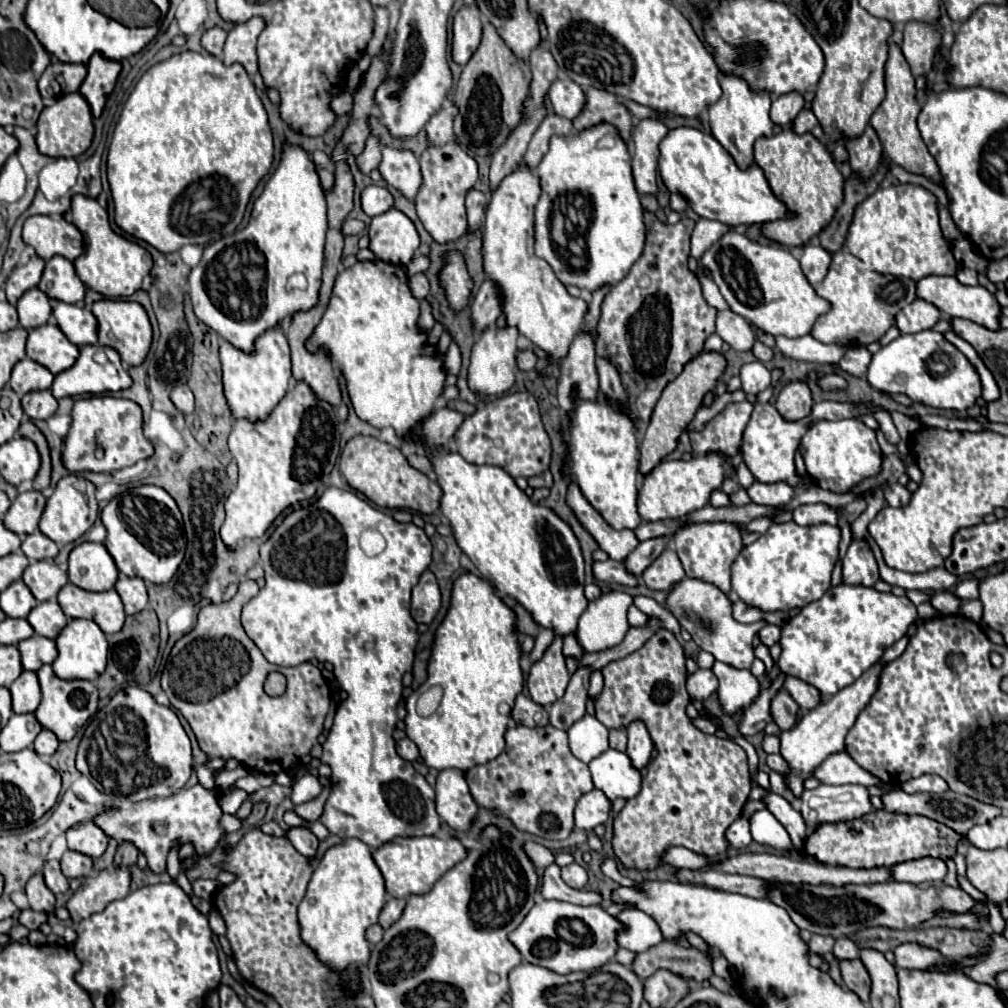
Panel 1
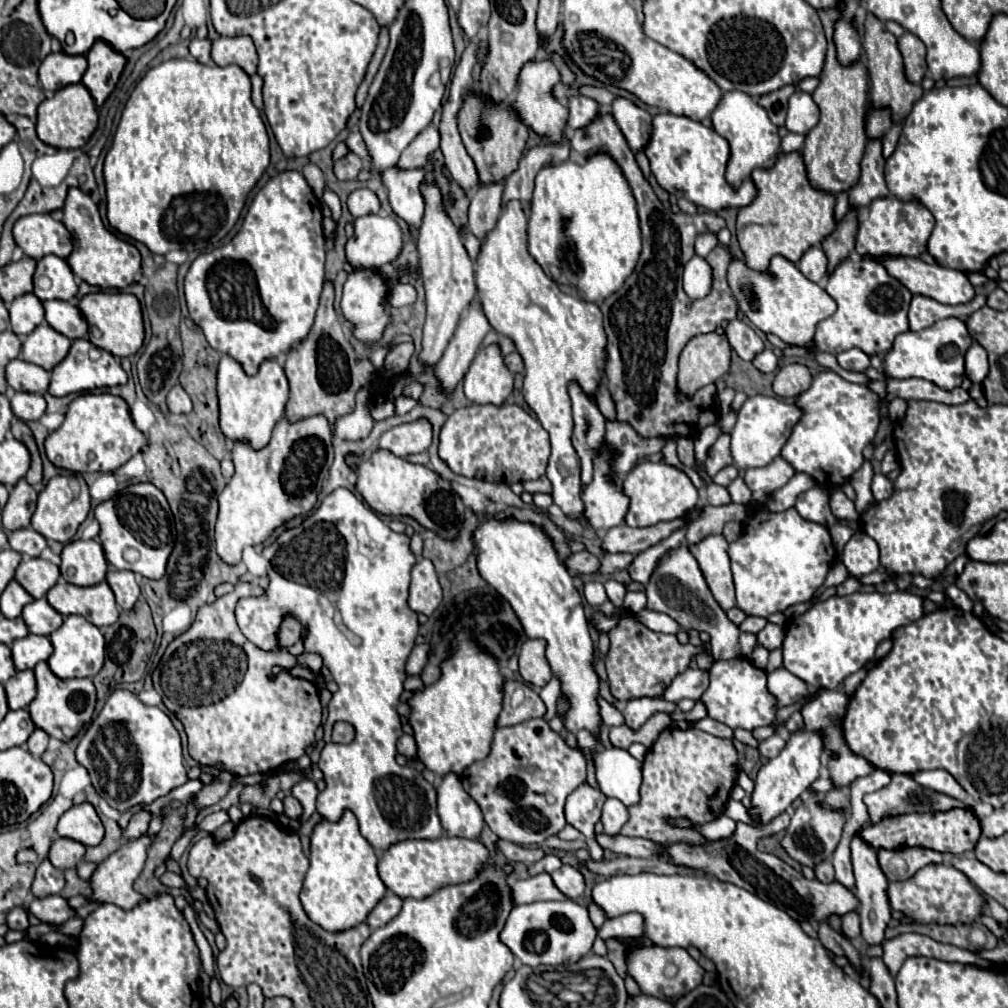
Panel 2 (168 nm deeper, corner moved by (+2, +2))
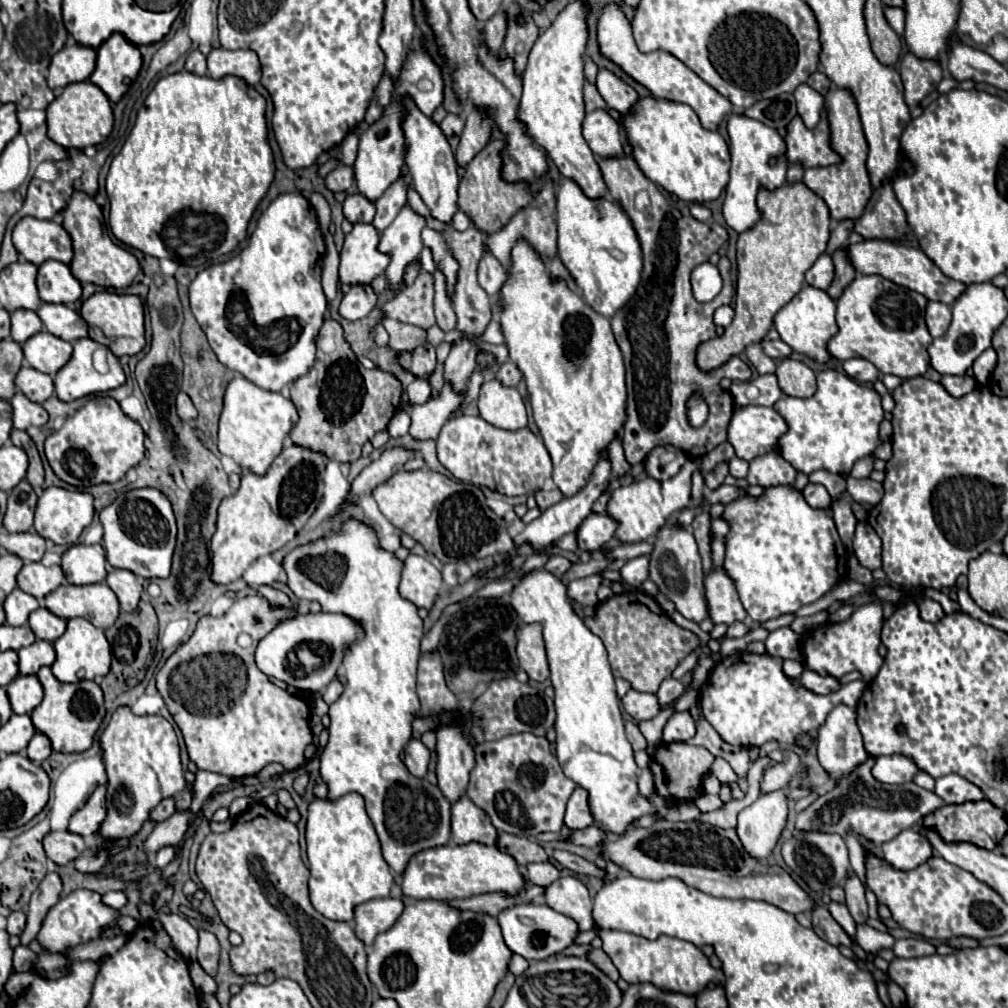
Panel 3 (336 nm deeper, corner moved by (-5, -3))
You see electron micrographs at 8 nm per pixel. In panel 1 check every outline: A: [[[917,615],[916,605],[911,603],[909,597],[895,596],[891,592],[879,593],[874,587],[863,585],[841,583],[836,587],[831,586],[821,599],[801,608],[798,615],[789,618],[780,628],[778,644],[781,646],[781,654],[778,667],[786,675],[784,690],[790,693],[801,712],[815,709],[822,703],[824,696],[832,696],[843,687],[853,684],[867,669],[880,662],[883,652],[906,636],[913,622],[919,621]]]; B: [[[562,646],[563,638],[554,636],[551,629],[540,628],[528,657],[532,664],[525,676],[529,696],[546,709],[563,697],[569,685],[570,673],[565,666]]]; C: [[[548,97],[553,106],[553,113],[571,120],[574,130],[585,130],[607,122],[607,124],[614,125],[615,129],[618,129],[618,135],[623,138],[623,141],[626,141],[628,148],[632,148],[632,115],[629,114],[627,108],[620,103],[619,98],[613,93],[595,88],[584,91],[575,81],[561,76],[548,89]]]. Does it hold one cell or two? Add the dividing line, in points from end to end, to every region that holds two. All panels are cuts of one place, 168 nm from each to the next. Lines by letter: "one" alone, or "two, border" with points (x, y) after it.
A: two, border (786, 676), (794, 676), (812, 684), (823, 696)
B: two, border (554, 636), (542, 655), (531, 663)
C: two, border (585, 91), (583, 107), (572, 121)

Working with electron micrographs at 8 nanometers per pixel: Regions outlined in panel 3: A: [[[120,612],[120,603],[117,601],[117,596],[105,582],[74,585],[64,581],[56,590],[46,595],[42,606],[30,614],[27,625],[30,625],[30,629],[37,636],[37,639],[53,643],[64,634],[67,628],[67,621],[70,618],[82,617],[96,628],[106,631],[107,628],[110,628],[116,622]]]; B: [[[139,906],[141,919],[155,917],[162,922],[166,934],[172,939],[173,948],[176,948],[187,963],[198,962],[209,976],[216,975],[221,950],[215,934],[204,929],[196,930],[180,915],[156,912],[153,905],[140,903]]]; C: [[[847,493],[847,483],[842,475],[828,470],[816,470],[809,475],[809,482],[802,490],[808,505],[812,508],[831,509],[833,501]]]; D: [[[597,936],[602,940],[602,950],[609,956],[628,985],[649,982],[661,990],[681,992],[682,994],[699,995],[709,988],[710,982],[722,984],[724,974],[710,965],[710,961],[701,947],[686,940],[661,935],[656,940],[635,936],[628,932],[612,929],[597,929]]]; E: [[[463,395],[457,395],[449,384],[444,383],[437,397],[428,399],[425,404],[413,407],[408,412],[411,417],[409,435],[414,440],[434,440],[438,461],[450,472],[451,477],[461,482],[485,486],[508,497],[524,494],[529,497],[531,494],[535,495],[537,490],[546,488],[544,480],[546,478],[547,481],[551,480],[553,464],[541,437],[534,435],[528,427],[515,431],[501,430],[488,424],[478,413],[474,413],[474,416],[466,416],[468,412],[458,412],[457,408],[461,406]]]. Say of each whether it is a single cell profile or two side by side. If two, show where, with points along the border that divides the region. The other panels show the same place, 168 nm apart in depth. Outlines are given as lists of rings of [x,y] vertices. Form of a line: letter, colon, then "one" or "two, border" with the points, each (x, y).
A: two, border (42, 606), (54, 613), (66, 621)
B: two, border (197, 930), (197, 946), (197, 961)
C: two, border (809, 482), (821, 483), (833, 500)
D: one
E: two, border (458, 413), (453, 414), (441, 426), (435, 441)

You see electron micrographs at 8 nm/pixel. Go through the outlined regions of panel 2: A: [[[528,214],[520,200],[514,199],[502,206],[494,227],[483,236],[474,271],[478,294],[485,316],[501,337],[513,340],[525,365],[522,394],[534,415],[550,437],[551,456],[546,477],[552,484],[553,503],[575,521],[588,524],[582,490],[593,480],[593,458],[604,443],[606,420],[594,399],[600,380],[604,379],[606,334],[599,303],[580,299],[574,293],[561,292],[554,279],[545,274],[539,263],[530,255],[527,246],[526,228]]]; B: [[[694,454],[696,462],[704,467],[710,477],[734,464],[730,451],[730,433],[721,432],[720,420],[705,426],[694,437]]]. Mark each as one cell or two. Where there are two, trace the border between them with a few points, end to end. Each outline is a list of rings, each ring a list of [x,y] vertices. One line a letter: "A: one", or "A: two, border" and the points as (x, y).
A: two, border (593, 396), (574, 380), (567, 384), (573, 422), (571, 444), (578, 456), (583, 488)
B: two, border (721, 432), (707, 450), (703, 465)

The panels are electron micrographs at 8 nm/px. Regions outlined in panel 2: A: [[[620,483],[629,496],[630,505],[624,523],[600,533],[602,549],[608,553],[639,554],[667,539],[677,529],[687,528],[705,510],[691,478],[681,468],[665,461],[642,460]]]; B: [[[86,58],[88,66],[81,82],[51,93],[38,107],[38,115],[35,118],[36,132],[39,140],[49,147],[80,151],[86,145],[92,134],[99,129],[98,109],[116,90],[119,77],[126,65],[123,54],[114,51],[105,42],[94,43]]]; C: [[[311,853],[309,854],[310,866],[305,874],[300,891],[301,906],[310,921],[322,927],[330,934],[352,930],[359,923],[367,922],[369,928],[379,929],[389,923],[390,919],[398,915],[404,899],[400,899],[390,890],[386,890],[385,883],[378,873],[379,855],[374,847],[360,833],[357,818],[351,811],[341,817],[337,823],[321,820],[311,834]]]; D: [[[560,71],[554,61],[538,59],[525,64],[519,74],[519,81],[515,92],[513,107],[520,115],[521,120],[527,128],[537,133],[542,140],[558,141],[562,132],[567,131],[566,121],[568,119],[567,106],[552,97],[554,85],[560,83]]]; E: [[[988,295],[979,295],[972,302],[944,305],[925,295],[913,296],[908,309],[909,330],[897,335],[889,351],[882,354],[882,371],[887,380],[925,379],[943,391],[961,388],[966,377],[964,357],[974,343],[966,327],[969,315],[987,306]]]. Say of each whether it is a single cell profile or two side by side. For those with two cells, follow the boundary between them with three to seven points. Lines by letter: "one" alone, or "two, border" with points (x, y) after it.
A: two, border (701, 502), (681, 516), (660, 520), (647, 526), (630, 526), (625, 522)
B: two, border (79, 82), (86, 88), (98, 108)
C: two, border (387, 891), (370, 910), (366, 916), (366, 921)
D: one
E: two, border (965, 322), (956, 317), (942, 318), (921, 330), (909, 330)

